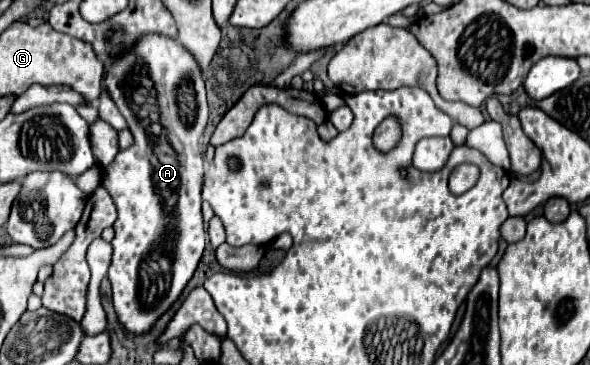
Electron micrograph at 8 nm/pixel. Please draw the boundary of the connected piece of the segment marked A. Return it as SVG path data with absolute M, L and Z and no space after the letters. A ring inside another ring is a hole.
M145 37L139 43L141 45L135 45L131 55L119 57L119 61L109 67L109 75L105 79L107 91L129 125L133 145L129 149L121 149L115 161L103 169L103 185L119 211L113 225L113 259L109 267L113 307L123 327L135 335L149 333L159 317L171 309L201 261L205 249L205 225L201 217L203 155L199 149L199 137L209 117L205 81L199 67L195 61L191 61L191 55L181 47L181 43L171 41L169 37ZM149 125L163 125L161 131L165 131L167 145L159 147L161 141L151 131L155 127Z

